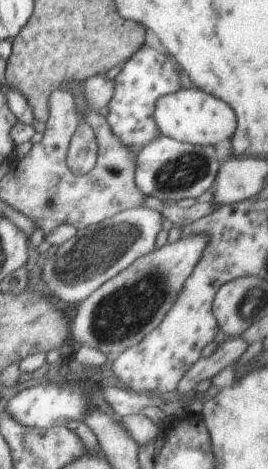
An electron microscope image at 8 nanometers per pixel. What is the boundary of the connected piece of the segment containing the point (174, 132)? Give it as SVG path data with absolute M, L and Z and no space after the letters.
M196 85L182 86L176 93L168 93L158 99L154 109L154 119L162 135L187 143L188 145L212 145L221 141L232 141L232 133L236 129L234 111L230 105L220 101L214 95L204 93Z

